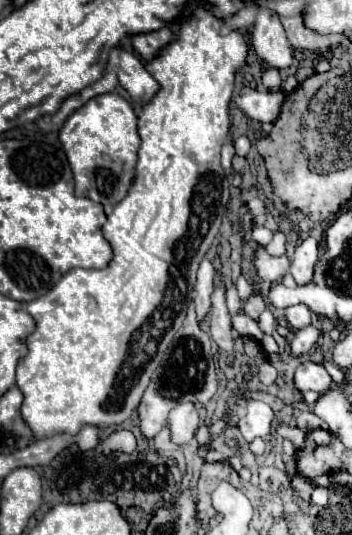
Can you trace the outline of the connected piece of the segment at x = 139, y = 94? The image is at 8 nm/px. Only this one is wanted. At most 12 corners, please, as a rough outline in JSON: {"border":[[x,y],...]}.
{"border":[[114,47],[108,67],[136,103],[146,103],[158,83],[142,59]]}

